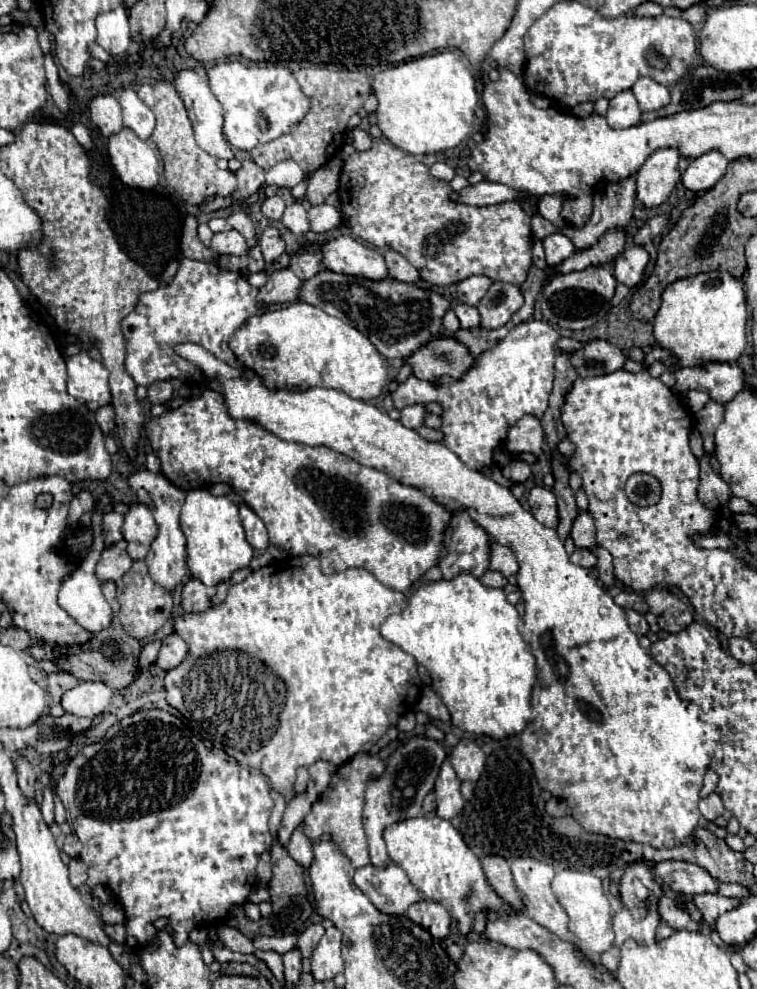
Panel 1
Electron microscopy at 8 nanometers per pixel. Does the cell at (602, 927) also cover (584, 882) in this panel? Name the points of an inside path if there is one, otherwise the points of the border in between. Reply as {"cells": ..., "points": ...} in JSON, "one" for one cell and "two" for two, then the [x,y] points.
{"cells":"one","points":[[597,926]]}

